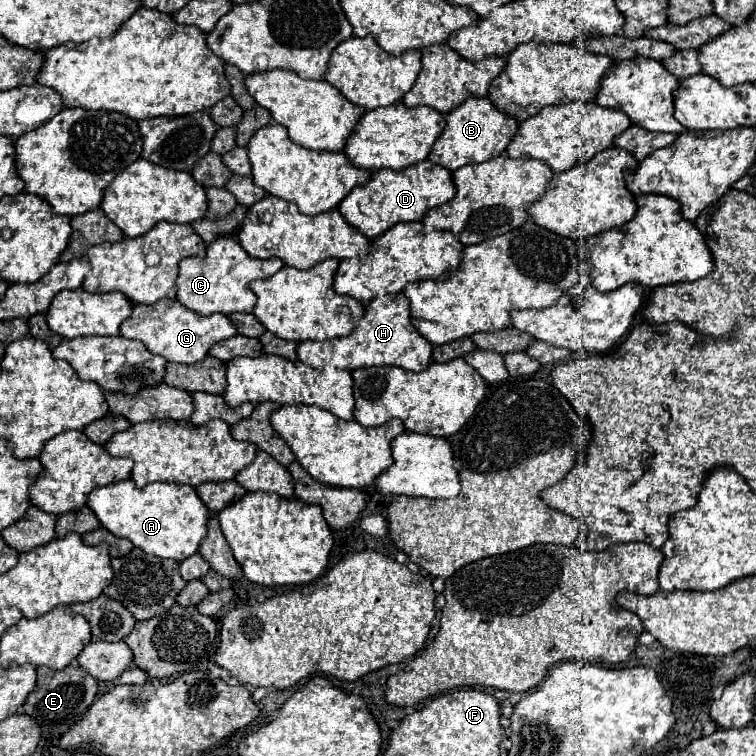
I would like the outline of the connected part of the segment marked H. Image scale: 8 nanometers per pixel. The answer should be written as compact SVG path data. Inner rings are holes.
M404 293L374 297L364 309L364 317L356 323L356 329L348 337L328 339L328 341L302 341L298 343L298 359L310 367L322 367L326 363L354 371L360 367L376 365L396 365L408 371L422 371L430 363L432 343L428 343L410 323L410 307Z

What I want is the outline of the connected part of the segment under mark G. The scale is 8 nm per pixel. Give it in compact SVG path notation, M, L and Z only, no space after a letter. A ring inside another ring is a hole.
M164 299L154 305L144 305L144 303L134 305L132 315L120 325L120 335L126 339L142 341L150 353L162 355L166 361L192 365L194 361L202 361L214 343L234 337L236 327L230 323L226 315L214 313L202 317L186 309L180 301Z

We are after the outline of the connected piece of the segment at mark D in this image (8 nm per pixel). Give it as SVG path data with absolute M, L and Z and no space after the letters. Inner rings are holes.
M424 159L406 169L378 169L372 171L366 185L358 185L340 201L338 211L356 229L360 229L368 239L382 235L386 229L400 221L422 221L424 213L436 205L444 205L456 193L452 173L432 161Z

